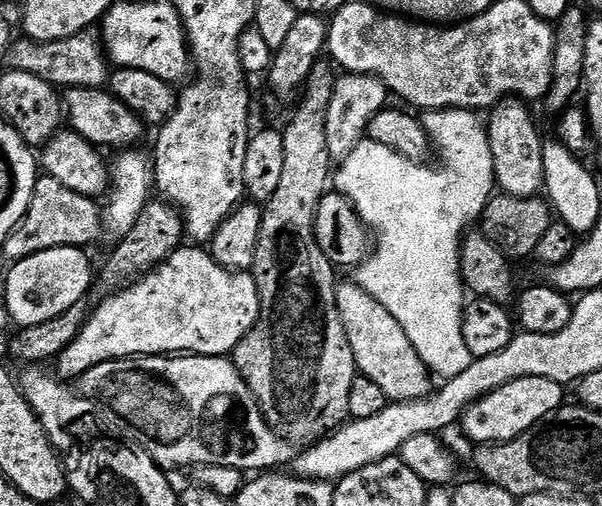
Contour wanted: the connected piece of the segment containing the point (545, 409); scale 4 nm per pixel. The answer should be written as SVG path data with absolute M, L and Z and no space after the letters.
M523 377L519 381L511 381L466 408L463 416L465 435L474 439L472 442L477 445L511 441L519 437L519 433L527 433L527 429L543 421L543 417L559 410L566 402L565 391L562 384L547 377Z

